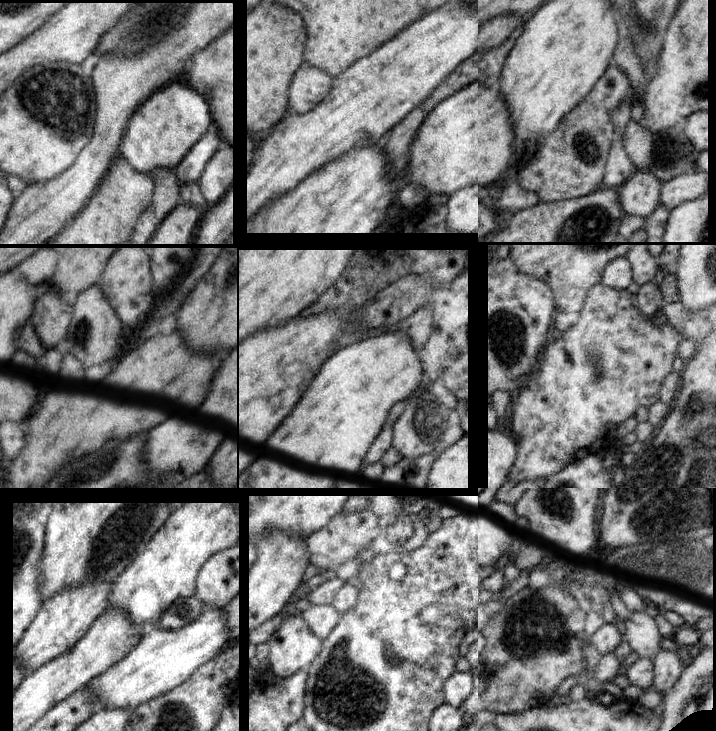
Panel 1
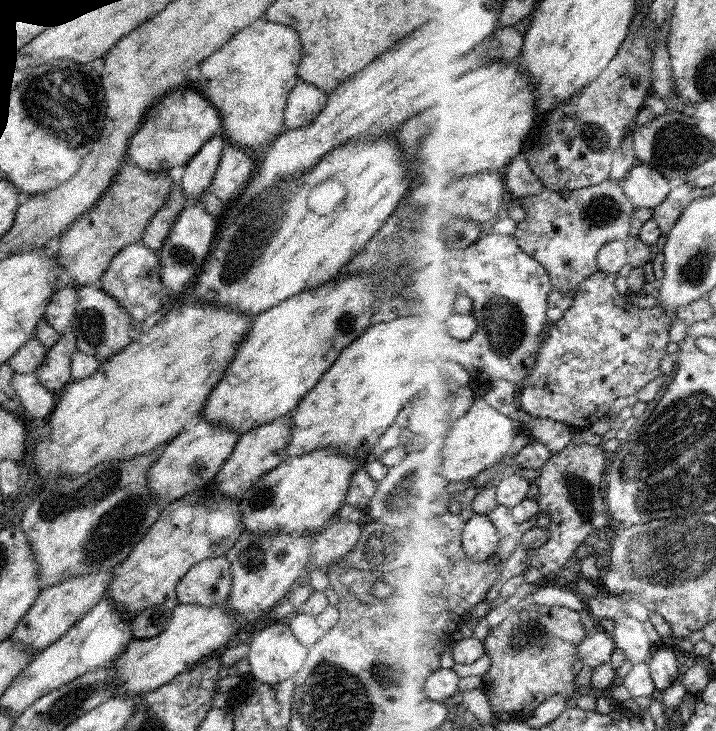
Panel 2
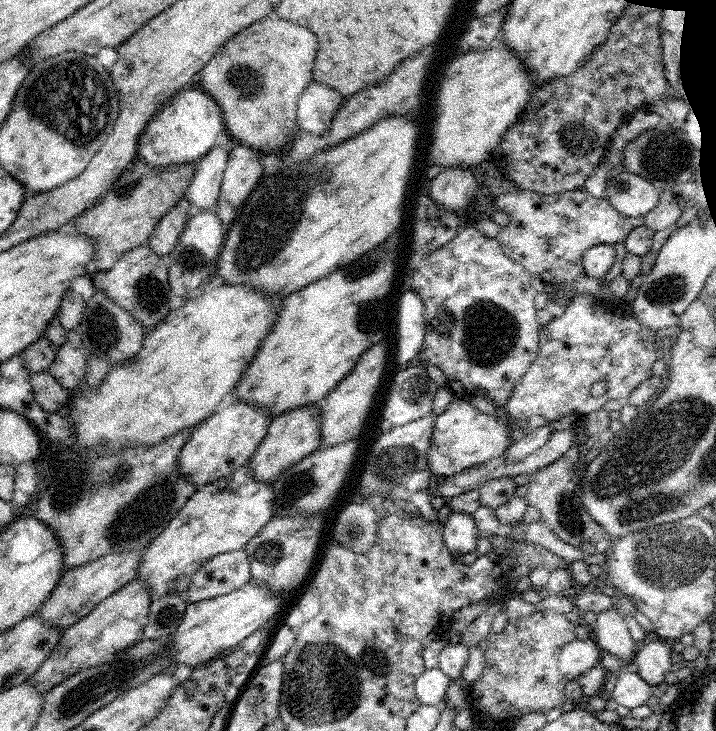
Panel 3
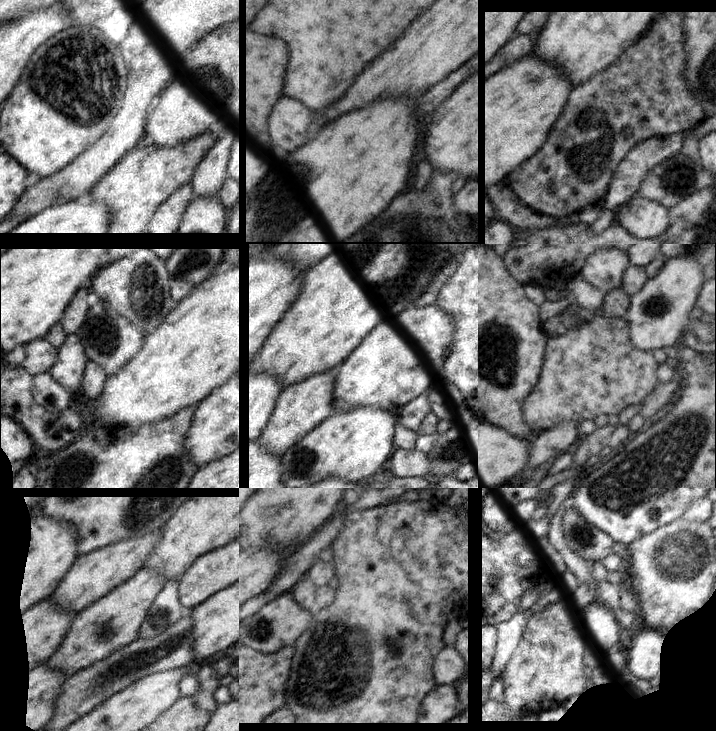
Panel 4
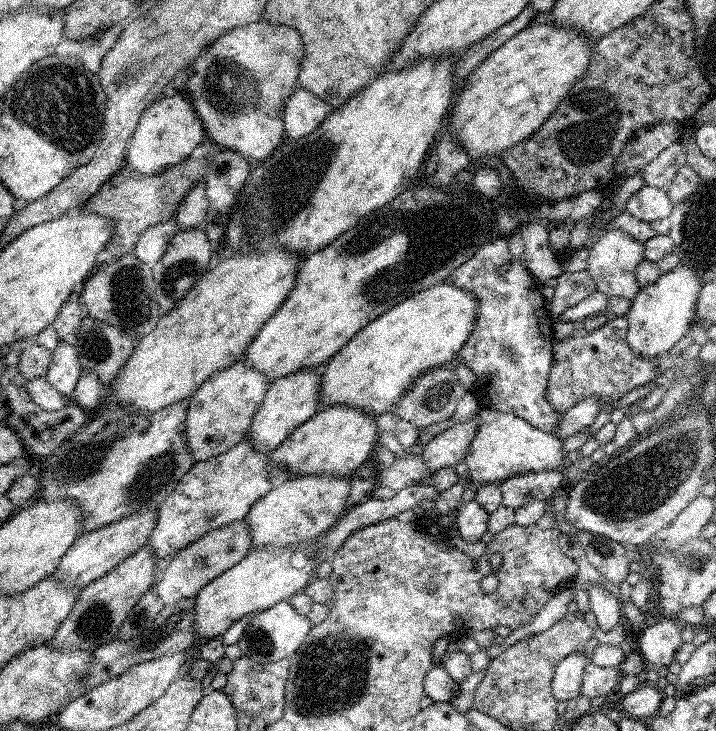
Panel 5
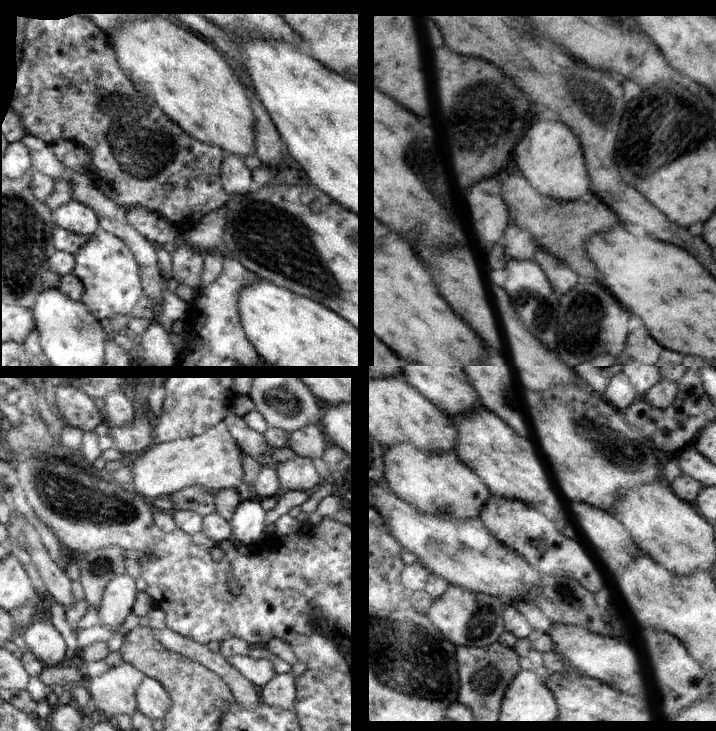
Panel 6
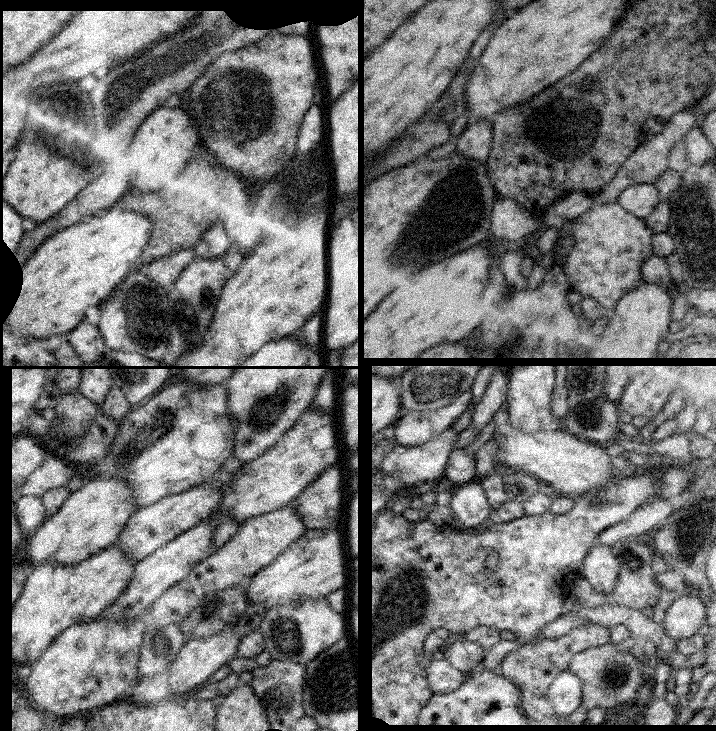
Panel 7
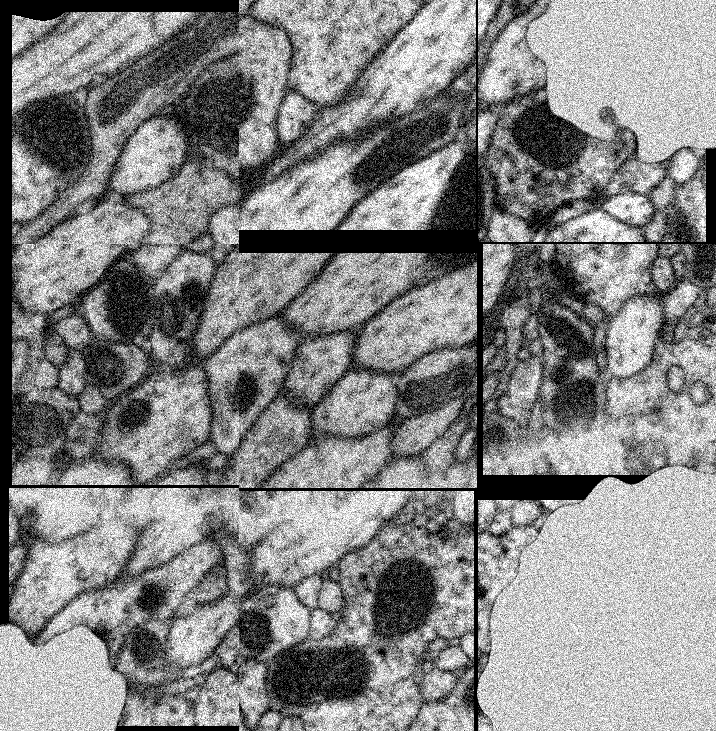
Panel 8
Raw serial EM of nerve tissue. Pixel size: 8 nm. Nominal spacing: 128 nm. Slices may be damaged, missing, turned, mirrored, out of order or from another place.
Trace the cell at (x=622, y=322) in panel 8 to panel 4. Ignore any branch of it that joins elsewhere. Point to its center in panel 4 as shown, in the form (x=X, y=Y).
(x=657, y=316)

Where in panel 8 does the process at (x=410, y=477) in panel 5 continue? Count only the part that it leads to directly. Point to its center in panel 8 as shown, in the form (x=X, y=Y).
(x=444, y=451)

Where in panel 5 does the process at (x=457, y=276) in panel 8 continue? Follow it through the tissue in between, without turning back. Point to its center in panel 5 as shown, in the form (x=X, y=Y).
(x=382, y=362)

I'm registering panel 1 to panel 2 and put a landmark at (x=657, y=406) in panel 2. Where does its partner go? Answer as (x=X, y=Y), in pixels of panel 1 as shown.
(x=663, y=429)

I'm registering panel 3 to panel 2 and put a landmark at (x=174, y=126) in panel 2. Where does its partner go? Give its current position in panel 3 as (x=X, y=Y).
(x=184, y=120)

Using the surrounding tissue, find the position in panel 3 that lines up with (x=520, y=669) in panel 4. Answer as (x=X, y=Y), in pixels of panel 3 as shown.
(x=487, y=691)

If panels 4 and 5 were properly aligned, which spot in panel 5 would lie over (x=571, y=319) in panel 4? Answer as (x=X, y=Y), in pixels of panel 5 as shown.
(x=582, y=312)

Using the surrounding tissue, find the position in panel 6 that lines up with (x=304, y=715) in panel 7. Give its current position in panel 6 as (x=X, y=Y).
(x=464, y=697)

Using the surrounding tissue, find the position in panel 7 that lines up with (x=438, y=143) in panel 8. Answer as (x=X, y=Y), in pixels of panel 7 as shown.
(x=429, y=148)

